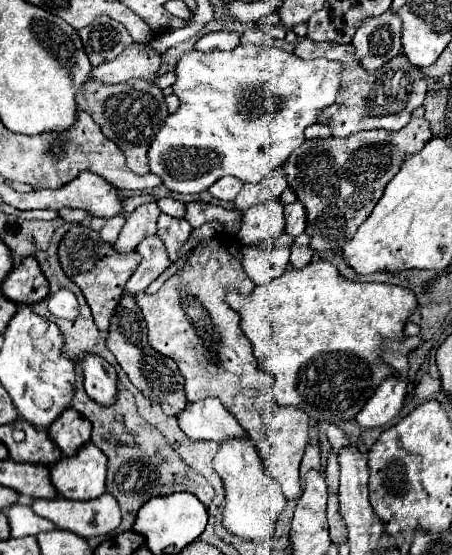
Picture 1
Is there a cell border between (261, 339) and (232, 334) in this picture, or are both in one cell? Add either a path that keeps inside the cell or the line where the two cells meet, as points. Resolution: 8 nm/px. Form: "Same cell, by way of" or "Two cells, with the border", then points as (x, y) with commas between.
Two cells, with the border (226, 296), (228, 305), (240, 314), (240, 327), (244, 335), (252, 342), (253, 352), (260, 367), (275, 377)

